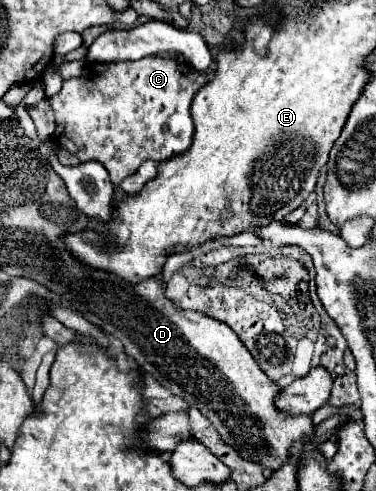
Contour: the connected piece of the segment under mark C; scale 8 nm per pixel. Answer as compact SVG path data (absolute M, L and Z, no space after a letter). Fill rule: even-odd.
M146 56L134 62L110 62L88 66L82 78L64 80L62 90L56 96L48 98L56 118L56 130L52 136L52 144L58 146L58 140L72 140L72 152L80 158L80 162L98 160L112 176L112 184L118 186L126 176L134 174L144 160L166 160L180 152L184 152L194 134L194 124L190 118L190 104L194 94L208 82L206 74L194 70L188 64L180 64L172 58Z

